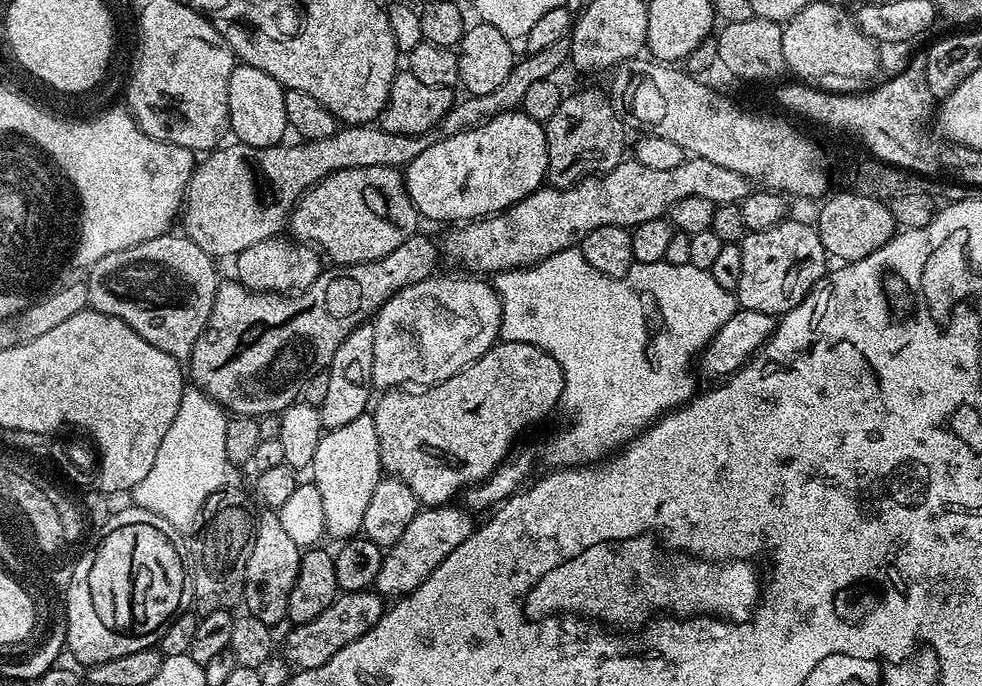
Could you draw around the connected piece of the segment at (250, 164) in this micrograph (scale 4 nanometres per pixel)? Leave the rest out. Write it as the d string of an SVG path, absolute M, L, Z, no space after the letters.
M554 42L554 46L546 46L546 50L527 53L512 65L502 86L490 90L490 94L465 95L464 100L457 99L434 131L423 132L420 136L390 134L379 126L344 126L330 138L296 144L281 142L272 148L255 148L239 142L225 143L209 151L201 159L205 160L193 167L182 205L183 235L202 246L204 253L210 257L235 258L239 252L246 250L246 246L254 246L254 242L277 235L283 229L280 227L289 223L300 197L318 181L338 170L362 166L403 169L438 137L462 134L474 126L485 124L498 114L519 109L526 90L534 82L553 79L563 64L566 64L565 42Z

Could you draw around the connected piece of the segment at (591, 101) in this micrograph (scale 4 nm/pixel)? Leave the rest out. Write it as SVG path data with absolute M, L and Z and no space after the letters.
M588 88L585 92L565 95L557 112L544 124L548 151L547 183L554 188L569 188L587 176L600 176L614 170L626 158L624 152L625 122L602 91Z

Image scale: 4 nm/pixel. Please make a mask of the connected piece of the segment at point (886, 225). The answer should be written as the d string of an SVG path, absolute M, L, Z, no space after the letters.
M851 190L836 192L820 208L820 213L814 219L814 227L822 238L822 246L829 257L836 262L851 262L861 260L874 250L886 246L898 231L898 225L891 214L889 205L882 200L869 196L857 196Z

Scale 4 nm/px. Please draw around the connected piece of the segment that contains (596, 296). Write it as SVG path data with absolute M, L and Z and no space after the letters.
M579 247L562 250L550 258L539 260L537 264L532 264L529 268L515 268L509 272L497 272L494 276L494 287L496 293L500 295L500 301L502 302L502 326L500 327L500 340L509 340L510 342L526 342L530 346L539 346L539 348L541 348L546 354L550 354L554 358L554 362L558 362L558 366L562 366L562 370L564 371L564 375L566 377L566 403L563 405L563 408L565 407L564 416L566 419L568 419L568 425L566 425L565 428L562 429L561 432L558 433L557 436L554 437L553 440L548 444L548 460L550 463L552 463L551 467L556 470L591 466L597 462L603 461L605 458L611 457L617 450L623 449L627 444L629 444L629 442L631 442L631 440L636 439L636 437L639 436L644 429L651 428L661 416L679 408L682 404L688 403L688 401L692 399L694 393L697 391L696 380L691 376L690 373L688 373L688 367L690 367L691 364L693 367L694 361L697 359L697 357L699 357L700 353L708 347L708 343L712 341L714 334L718 334L718 330L722 330L722 325L724 325L726 322L726 318L730 318L730 314L734 314L738 307L738 301L735 295L733 295L733 293L727 292L726 290L722 290L722 286L718 286L718 282L714 282L712 273L709 270L698 270L698 266L694 266L693 264L669 264L663 260L659 260L653 264L633 263L632 269L629 270L626 275L619 278L614 276L604 276L598 270L594 270L594 266L590 266L590 262L586 262L586 258L584 255L582 255L582 253L580 253Z

